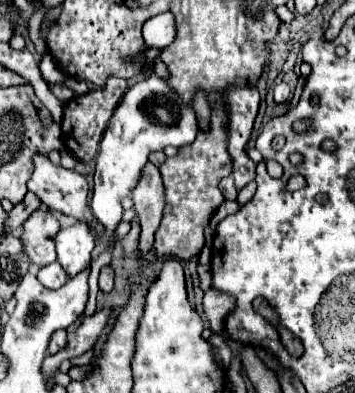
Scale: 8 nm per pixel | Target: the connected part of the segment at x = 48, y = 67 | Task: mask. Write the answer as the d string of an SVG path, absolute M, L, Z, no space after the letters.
M48 53L40 61L40 71L42 71L44 81L48 81L48 83L64 83L64 79L66 79L66 75L56 67L54 59Z

